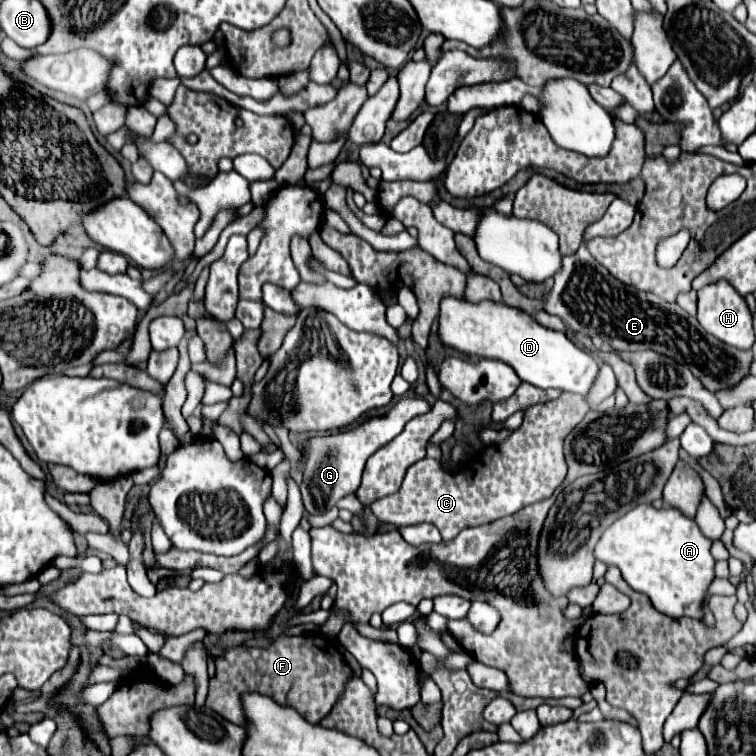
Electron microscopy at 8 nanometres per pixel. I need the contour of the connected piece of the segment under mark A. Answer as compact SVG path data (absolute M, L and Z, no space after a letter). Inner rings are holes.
M637 505L623 517L619 517L605 533L601 535L597 547L595 547L595 557L603 561L605 565L617 565L623 573L623 579L639 593L647 595L653 607L673 619L679 617L691 617L703 621L705 613L703 607L709 597L709 585L715 579L715 559L711 555L711 539L707 539L699 525L693 519L685 519L681 511L673 507L663 507L663 509L653 509L651 505Z

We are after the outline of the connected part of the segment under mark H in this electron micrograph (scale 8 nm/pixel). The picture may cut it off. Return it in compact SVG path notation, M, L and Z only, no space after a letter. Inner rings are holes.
M721 281L721 283L713 283L705 289L701 289L697 293L697 321L701 323L701 327L711 333L713 337L717 337L719 341L737 347L737 349L751 349L751 345L755 343L755 335L753 335L753 327L751 327L751 311L745 303L745 299L741 295L737 295L737 291L733 291L733 287L729 287L729 283Z

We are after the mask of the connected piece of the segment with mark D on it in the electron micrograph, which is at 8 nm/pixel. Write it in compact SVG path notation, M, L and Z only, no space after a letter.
M443 299L439 313L439 337L445 345L467 355L499 359L539 389L559 389L587 395L599 375L599 359L577 347L565 333L539 325L531 315L505 303L467 303L465 299Z

